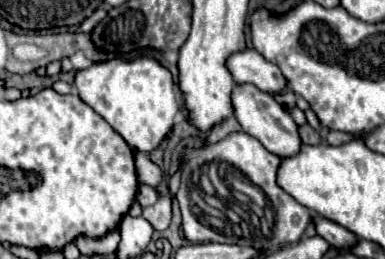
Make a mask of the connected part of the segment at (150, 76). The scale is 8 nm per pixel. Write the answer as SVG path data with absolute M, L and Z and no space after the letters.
M150 57L90 65L76 73L74 87L84 103L88 103L132 149L142 153L154 151L166 139L180 111L170 71Z

